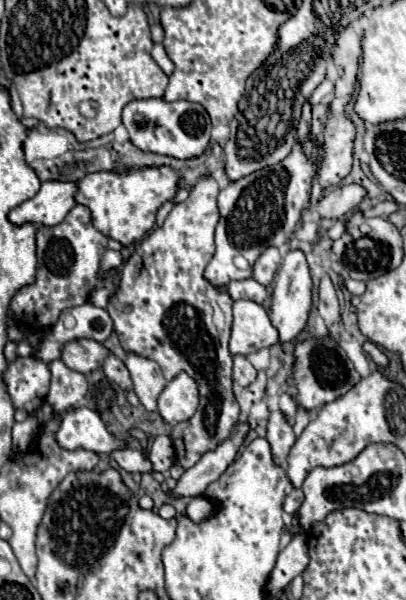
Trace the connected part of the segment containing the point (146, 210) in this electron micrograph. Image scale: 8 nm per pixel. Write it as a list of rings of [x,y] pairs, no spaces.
[[[170,167],[130,171],[124,175],[116,175],[110,171],[92,173],[92,175],[86,175],[78,183],[76,203],[86,205],[90,209],[92,225],[100,233],[104,233],[106,237],[112,237],[112,239],[120,241],[124,247],[128,247],[134,241],[142,239],[142,235],[154,227],[156,211],[168,199],[174,197],[176,183],[178,183],[178,173],[172,171]]]

